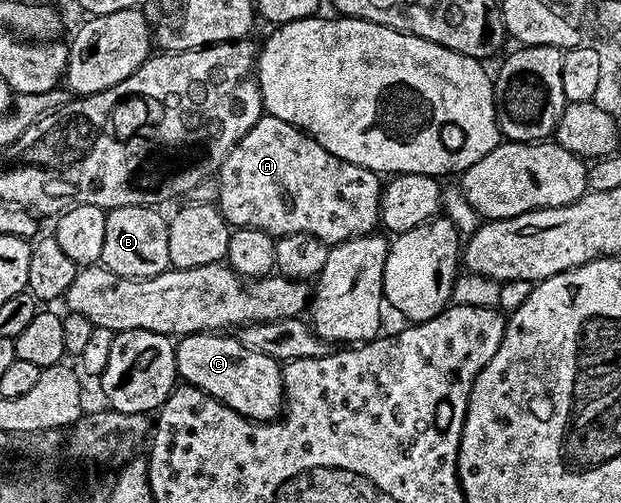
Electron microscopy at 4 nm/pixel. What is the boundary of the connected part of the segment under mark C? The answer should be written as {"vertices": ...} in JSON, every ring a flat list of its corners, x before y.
{"vertices":[[212,331,207,335,189,335,179,338,176,345,176,368,179,376,186,379,187,384,196,385,202,391,211,393,223,405,230,406,238,415,248,417,252,421,275,421,284,411,284,370,281,362,270,355,262,355,262,351,247,349,240,342,239,336,226,336,223,332]]}

